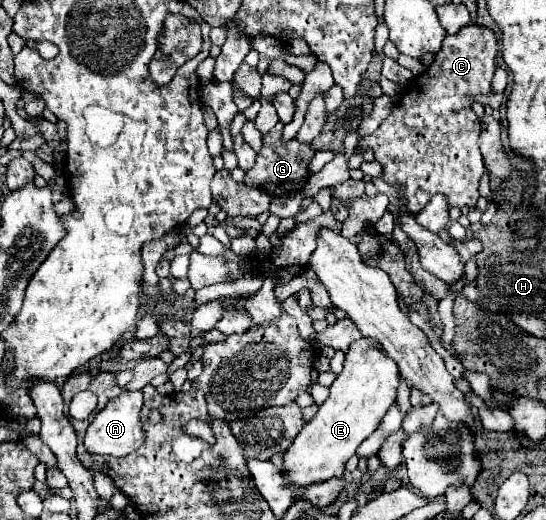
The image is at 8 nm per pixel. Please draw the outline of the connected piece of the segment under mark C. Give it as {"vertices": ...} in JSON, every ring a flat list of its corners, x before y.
{"vertices":[[471,23,455,35,447,35,431,67,405,89,377,131,359,141,357,151,371,149,375,153,375,159,385,167,385,183,401,189,405,211,411,215,421,211,437,193,445,195,449,207,475,207,479,177,485,167,479,153,481,121,471,109,471,101,475,95,491,93,495,57,497,39,487,27]]}

